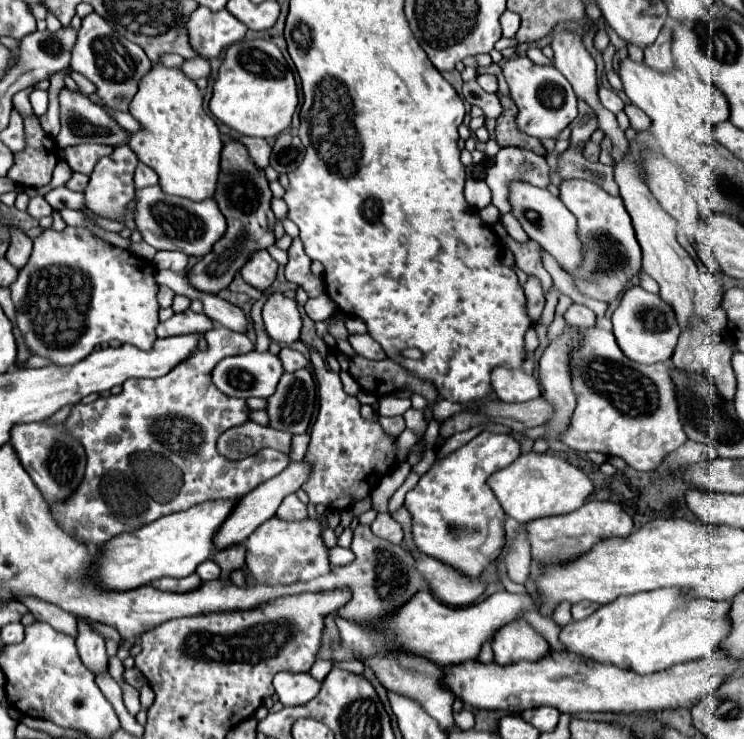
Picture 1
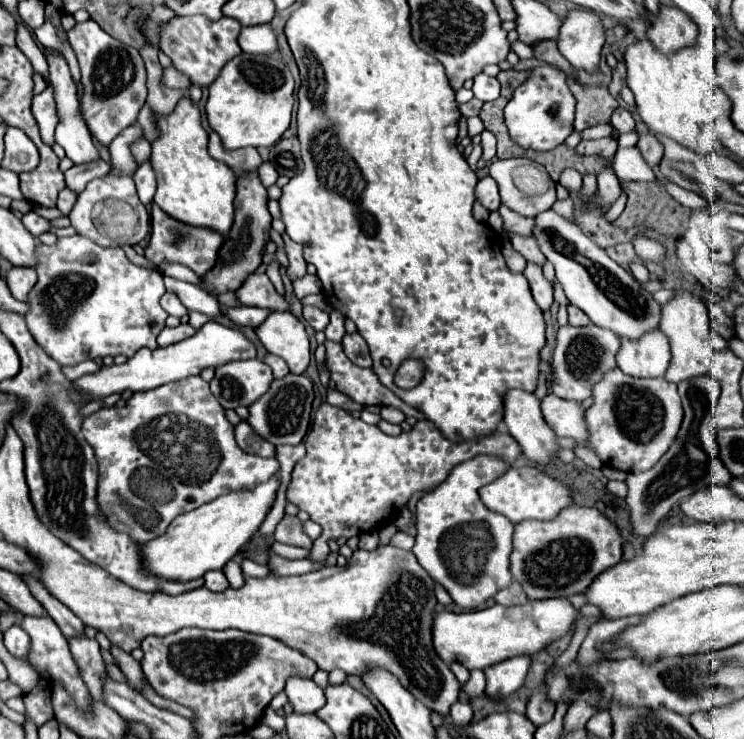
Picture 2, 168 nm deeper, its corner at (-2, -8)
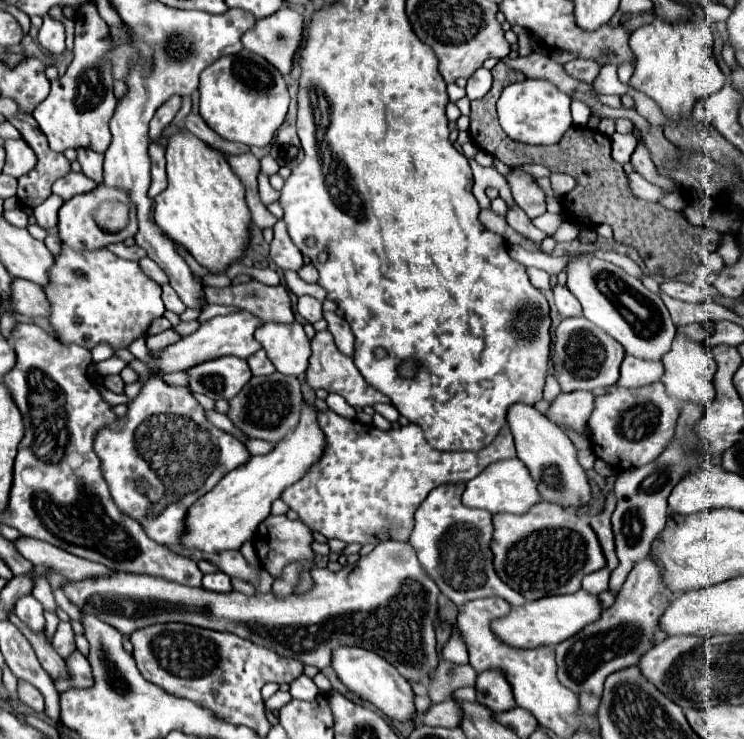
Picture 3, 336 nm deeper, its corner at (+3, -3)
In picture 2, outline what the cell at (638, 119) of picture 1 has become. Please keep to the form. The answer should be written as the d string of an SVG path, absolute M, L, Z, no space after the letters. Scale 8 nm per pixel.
M647 132L647 134L641 134L641 136L639 136L639 142L637 142L637 148L639 148L643 160L645 160L651 168L655 168L655 166L659 164L661 156L663 156L663 144L661 144L653 134L649 134L649 132Z

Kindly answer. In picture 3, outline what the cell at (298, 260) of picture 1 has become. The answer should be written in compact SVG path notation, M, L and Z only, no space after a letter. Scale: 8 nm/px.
M278 221L274 225L274 239L270 243L270 259L282 269L298 271L302 267L302 253L288 237L284 221Z

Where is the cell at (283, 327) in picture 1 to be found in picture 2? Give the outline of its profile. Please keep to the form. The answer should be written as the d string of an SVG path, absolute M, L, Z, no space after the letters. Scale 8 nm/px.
M271 312L267 320L255 328L255 334L259 342L267 348L267 352L283 358L291 370L291 374L303 374L309 366L311 358L311 348L309 348L309 338L305 332L305 326L291 314L291 312Z

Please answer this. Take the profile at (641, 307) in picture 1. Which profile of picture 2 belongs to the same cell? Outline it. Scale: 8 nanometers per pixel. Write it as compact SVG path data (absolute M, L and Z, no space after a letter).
M653 330L639 342L621 340L621 350L617 366L633 378L659 378L667 372L671 352L667 346L667 336L661 330Z

